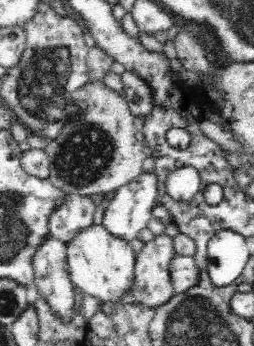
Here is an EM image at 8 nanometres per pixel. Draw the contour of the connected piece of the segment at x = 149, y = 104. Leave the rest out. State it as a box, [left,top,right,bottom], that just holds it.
[120,70,156,117]

